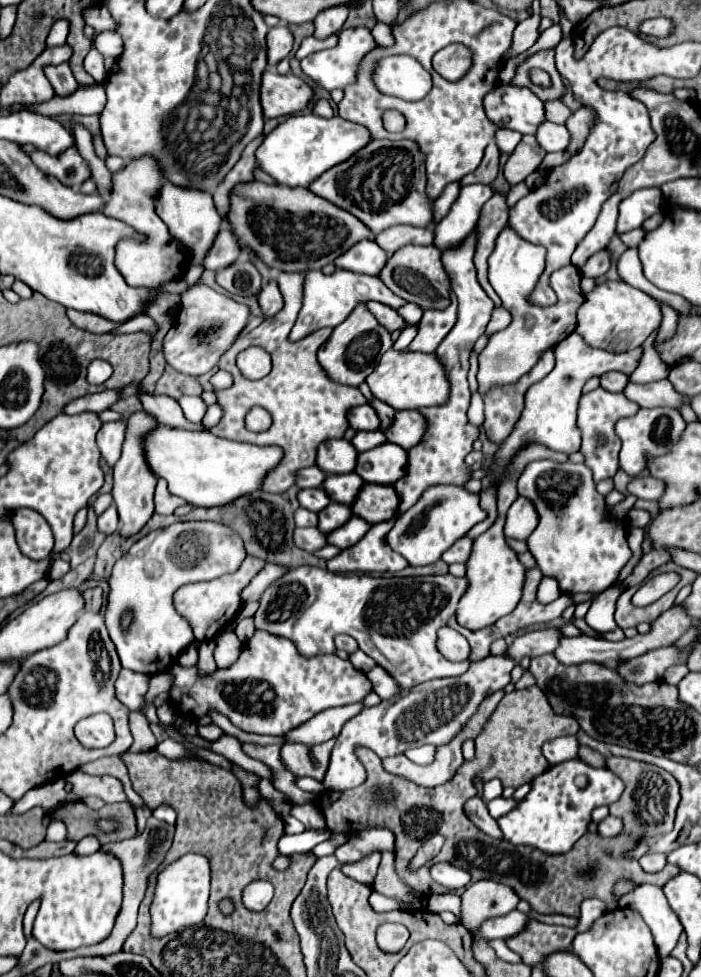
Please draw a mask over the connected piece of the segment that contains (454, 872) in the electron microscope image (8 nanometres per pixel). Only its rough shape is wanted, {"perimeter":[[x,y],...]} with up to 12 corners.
{"perimeter":[[449,862],[431,864],[435,882],[449,890],[467,886],[471,876]]}

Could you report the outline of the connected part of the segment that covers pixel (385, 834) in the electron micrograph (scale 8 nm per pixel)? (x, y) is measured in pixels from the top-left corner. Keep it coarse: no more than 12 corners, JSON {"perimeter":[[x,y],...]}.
{"perimeter":[[373,826],[337,848],[339,866],[395,850],[393,832]]}

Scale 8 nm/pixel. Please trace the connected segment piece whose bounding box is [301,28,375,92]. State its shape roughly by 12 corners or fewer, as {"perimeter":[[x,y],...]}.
{"perimeter":[[345,28],[323,60],[301,66],[327,92],[355,80],[359,60],[375,46],[369,28]]}

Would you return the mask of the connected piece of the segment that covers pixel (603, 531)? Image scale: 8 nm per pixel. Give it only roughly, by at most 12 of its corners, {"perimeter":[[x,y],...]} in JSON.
{"perimeter":[[531,462],[527,546],[559,590],[597,594],[631,558],[585,464]]}

